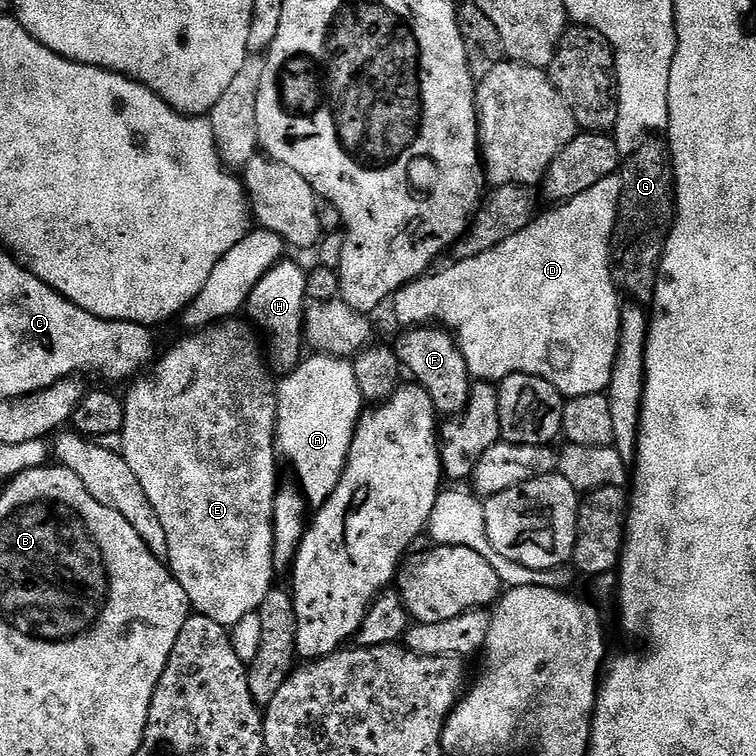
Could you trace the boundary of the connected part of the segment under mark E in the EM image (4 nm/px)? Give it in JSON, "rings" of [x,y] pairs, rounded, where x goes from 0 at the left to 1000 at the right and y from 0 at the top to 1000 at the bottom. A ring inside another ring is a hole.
{"rings":[[[308,421],[255,438],[249,442],[245,450],[235,451],[218,471],[216,467],[200,483],[198,491],[187,496],[173,509],[176,513],[171,516],[169,524],[163,525],[164,562],[156,578],[156,593],[164,604],[167,616],[172,616],[172,622],[177,622],[177,632],[183,632],[183,638],[188,638],[188,648],[193,648],[193,659],[198,659],[198,669],[204,669],[204,680],[209,680],[209,690],[214,690],[214,701],[220,701],[220,722],[222,724],[220,745],[224,757],[241,775],[241,780],[246,780],[250,800],[263,813],[283,817],[283,823],[288,823],[303,833],[315,823],[343,811],[347,791],[352,791],[352,786],[362,775],[360,761],[366,755],[362,749],[362,717],[365,713],[362,712],[360,687],[362,685],[362,659],[368,644],[368,636],[365,636],[365,608],[368,610],[365,521],[368,508],[352,480],[352,471],[345,456],[344,460],[339,456],[340,440],[337,438],[333,440],[325,430],[316,429],[317,426],[316,422]]]}

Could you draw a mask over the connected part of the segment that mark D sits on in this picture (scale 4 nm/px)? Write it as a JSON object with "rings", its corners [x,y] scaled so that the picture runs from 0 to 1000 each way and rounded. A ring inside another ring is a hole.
{"rings":[[[819,231],[796,235],[780,251],[770,251],[759,262],[750,267],[737,269],[725,282],[710,284],[702,296],[694,299],[680,315],[669,315],[653,331],[643,331],[643,336],[632,336],[620,344],[603,344],[594,354],[583,360],[573,358],[570,362],[554,365],[552,370],[544,370],[524,385],[521,403],[524,402],[524,423],[529,431],[549,433],[566,431],[575,426],[578,430],[593,435],[603,447],[603,456],[611,463],[616,474],[616,484],[622,495],[635,505],[660,505],[683,492],[701,495],[712,500],[722,500],[728,511],[733,511],[742,524],[755,526],[758,524],[774,524],[775,521],[803,520],[804,507],[808,503],[808,491],[812,489],[813,471],[817,468],[819,426],[823,406],[823,392],[815,376],[810,372],[810,302],[815,298],[815,279],[820,271],[820,235]]]}

